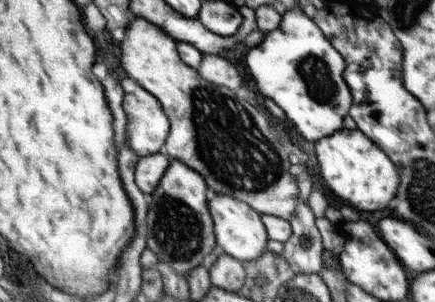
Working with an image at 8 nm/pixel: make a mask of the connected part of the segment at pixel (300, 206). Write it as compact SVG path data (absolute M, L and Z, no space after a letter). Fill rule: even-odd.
M298 197L296 208L289 217L290 237L283 243L282 258L294 263L302 274L319 273L323 269L321 235L315 226L315 215L307 199Z

